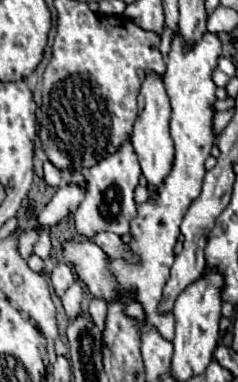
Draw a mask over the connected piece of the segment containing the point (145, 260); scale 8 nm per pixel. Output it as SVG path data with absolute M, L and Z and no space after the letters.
M205 31L201 41L187 47L181 33L173 33L171 51L167 59L167 73L163 77L169 101L171 101L171 139L175 141L175 161L169 177L159 187L157 195L149 199L147 203L137 207L137 217L131 221L131 235L133 241L129 247L139 255L139 263L123 263L121 259L111 263L111 271L119 279L121 289L133 289L147 313L147 319L151 325L157 327L157 331L165 339L173 339L175 321L173 315L159 315L157 305L161 299L161 291L167 283L167 275L173 263L173 247L179 239L179 225L183 221L183 215L187 207L197 199L201 193L201 183L205 177L205 161L211 155L211 147L215 145L213 135L213 103L215 103L215 89L211 75L217 67L217 61L221 57L221 41L215 33Z

